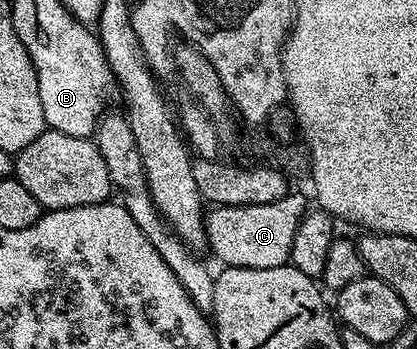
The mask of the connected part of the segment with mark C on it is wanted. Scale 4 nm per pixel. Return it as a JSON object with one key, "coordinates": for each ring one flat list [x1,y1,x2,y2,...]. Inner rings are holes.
{"coordinates":[[287,195,267,205,227,205,210,207,205,217,205,239,213,251,230,268,267,270,289,263,295,230,305,216,307,205,301,196]]}

